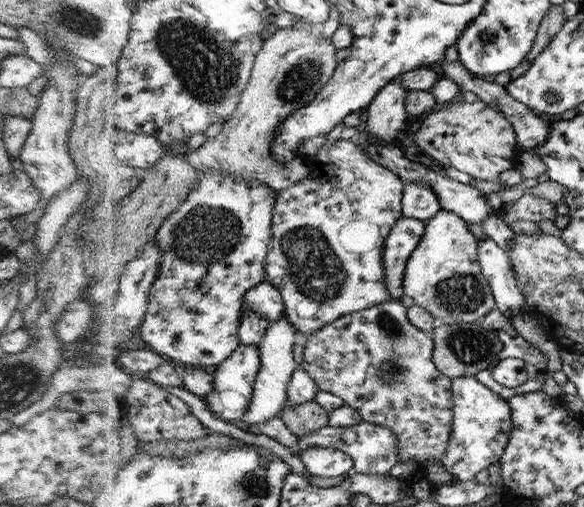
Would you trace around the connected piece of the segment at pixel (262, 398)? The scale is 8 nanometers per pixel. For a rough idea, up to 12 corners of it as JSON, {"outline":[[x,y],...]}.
{"outline":[[287,313],[261,345],[255,400],[239,423],[282,415],[300,364],[300,333]]}

